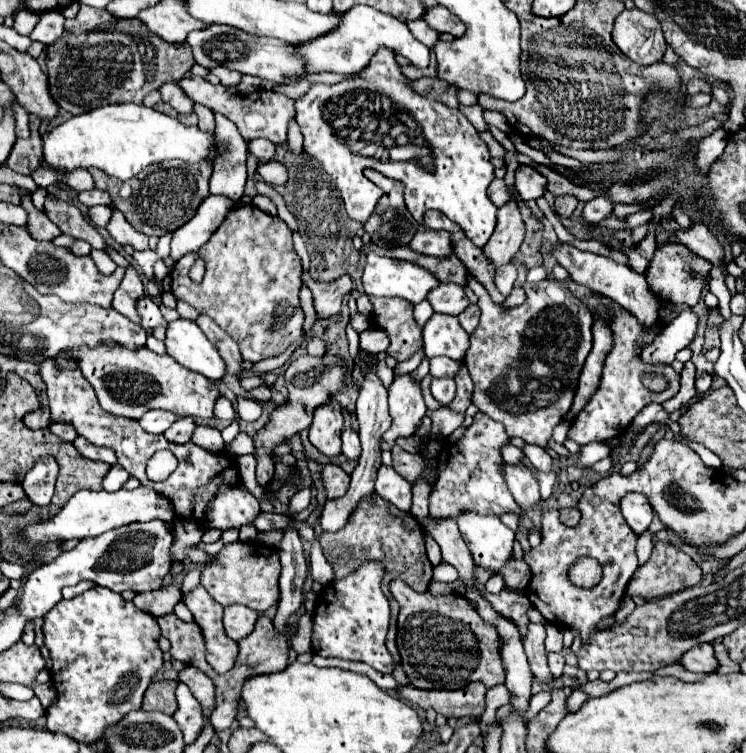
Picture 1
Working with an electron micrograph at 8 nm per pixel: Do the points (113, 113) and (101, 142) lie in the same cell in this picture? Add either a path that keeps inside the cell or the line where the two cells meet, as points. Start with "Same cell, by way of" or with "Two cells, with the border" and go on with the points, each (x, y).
Same cell, by way of (103, 128)

